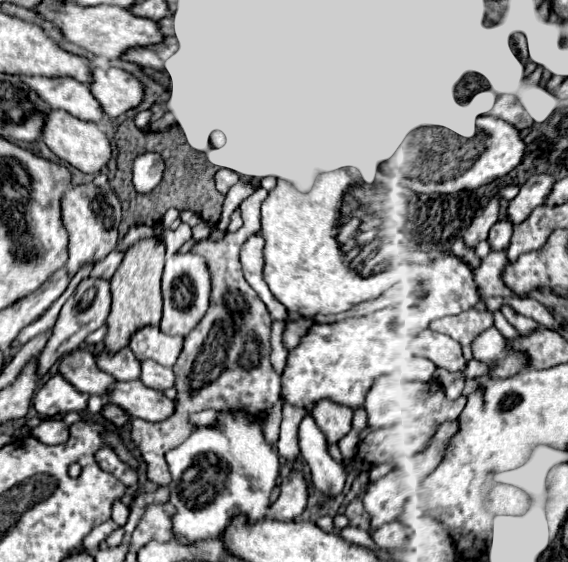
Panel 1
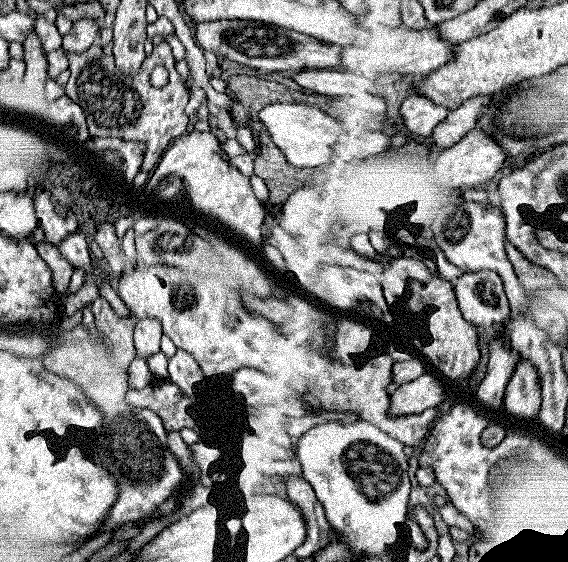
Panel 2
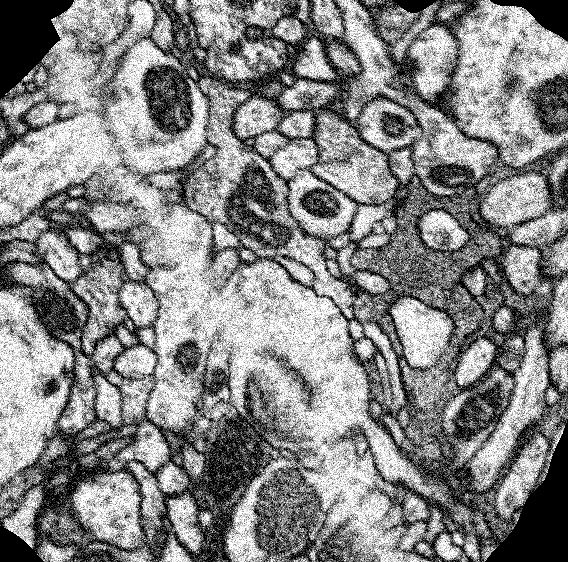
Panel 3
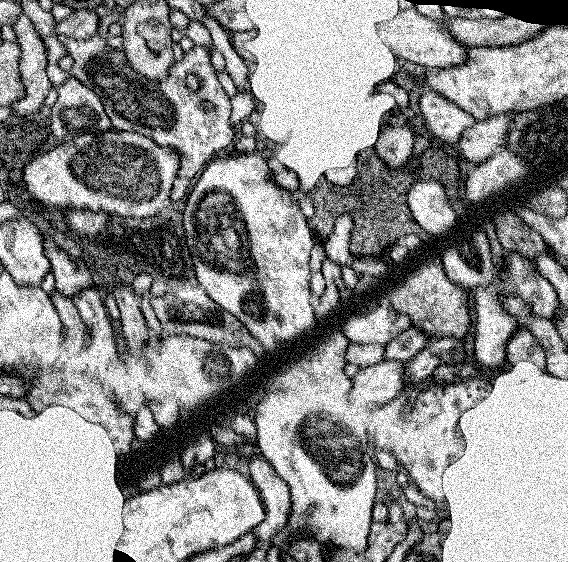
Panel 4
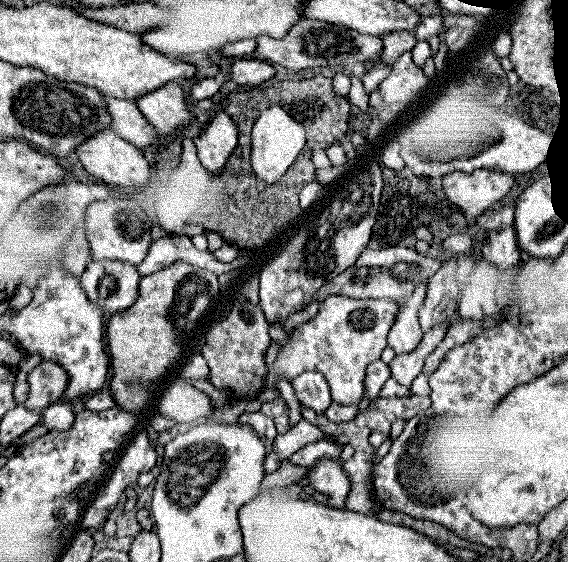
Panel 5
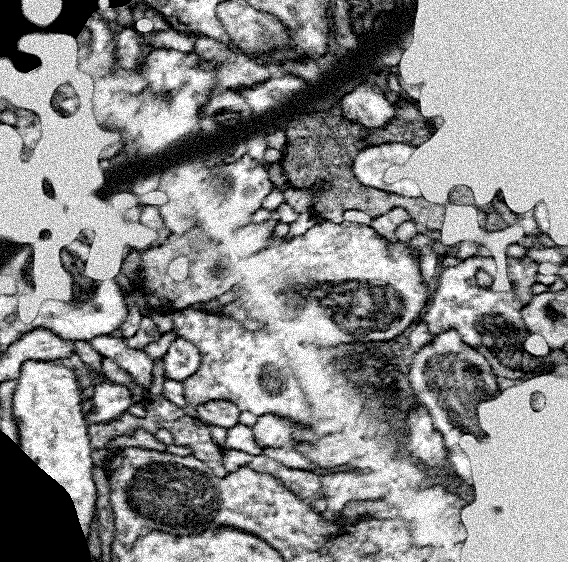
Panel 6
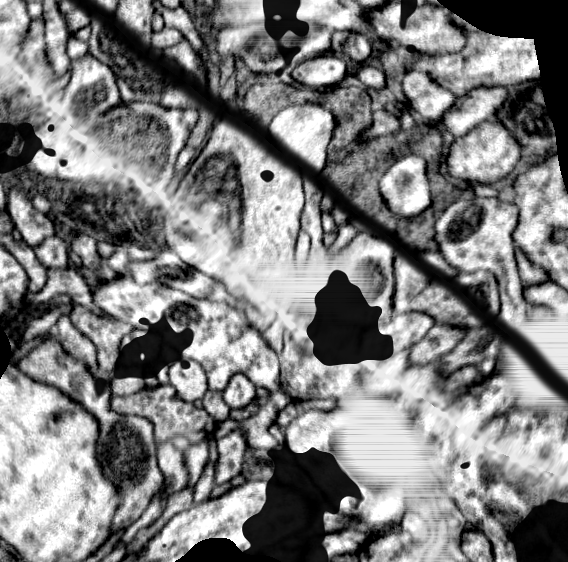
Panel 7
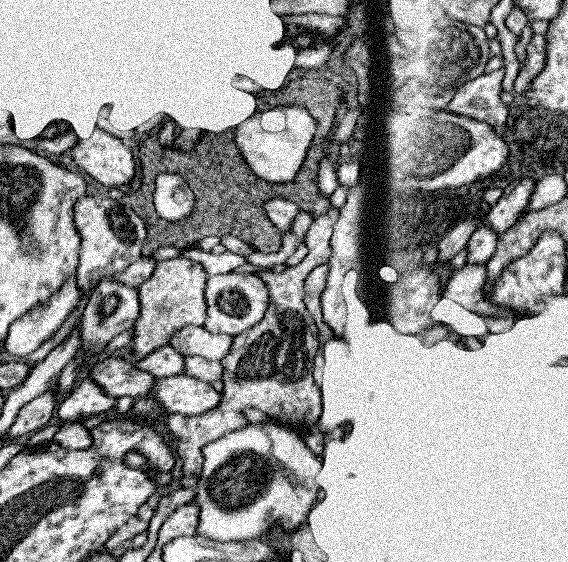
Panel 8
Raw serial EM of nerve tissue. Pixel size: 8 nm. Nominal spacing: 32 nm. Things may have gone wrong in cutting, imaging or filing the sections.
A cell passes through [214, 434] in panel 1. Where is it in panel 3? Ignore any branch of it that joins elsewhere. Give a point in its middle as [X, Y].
[160, 109]

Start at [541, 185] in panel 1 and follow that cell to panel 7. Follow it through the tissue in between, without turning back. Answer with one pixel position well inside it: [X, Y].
[33, 227]

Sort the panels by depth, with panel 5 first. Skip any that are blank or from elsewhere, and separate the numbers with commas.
5, 6, 4, 2, 7, 3, 8, 1

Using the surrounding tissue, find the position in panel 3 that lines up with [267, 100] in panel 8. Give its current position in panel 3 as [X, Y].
[450, 353]

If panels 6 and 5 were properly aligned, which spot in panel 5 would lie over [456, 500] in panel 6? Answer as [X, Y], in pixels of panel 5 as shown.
[545, 182]

